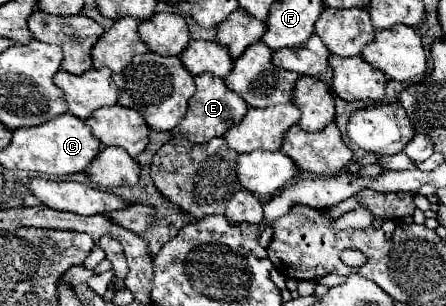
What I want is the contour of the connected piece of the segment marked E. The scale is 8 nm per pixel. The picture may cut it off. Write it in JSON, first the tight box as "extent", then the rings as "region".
{"extent":[176,73,248,143],"region":[[[208,73],[196,75],[194,83],[196,83],[196,91],[188,101],[188,111],[182,117],[182,121],[178,123],[176,131],[192,143],[206,143],[212,137],[222,137],[228,127],[234,127],[236,123],[240,123],[240,119],[246,115],[248,107],[246,107],[244,99],[240,95],[232,93],[224,85],[224,79],[220,79],[220,77],[214,77]]]}

